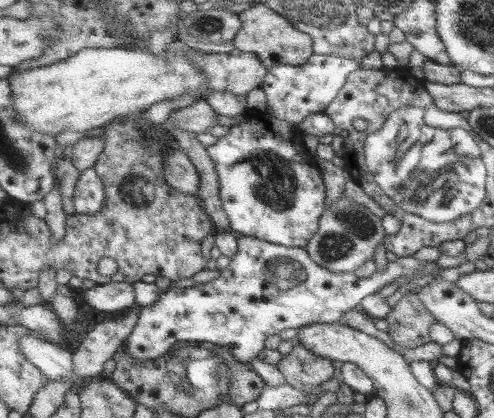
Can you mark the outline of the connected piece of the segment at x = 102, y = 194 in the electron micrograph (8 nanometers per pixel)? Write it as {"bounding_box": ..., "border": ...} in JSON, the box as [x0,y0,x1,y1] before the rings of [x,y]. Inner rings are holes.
{"bounding_box":[73,168,106,215],"border":[[[93,168],[81,171],[74,186],[73,206],[79,215],[95,215],[106,202],[106,187]]]}

